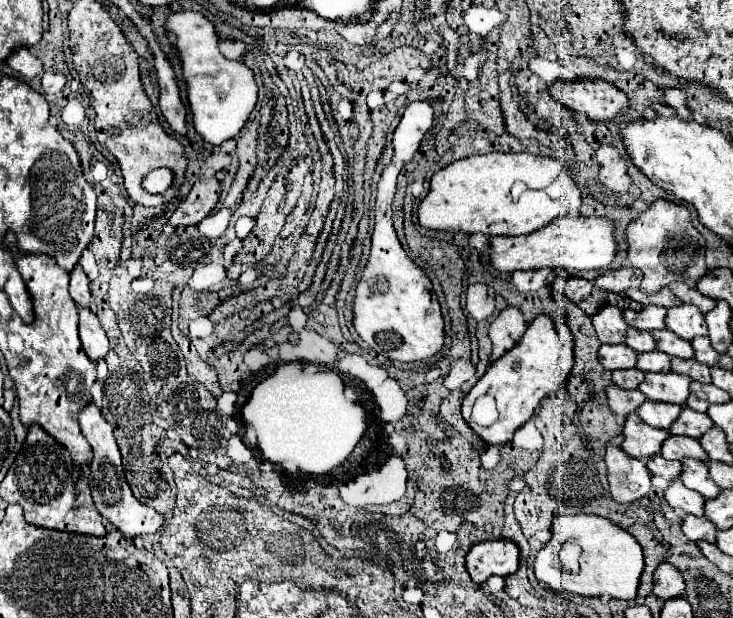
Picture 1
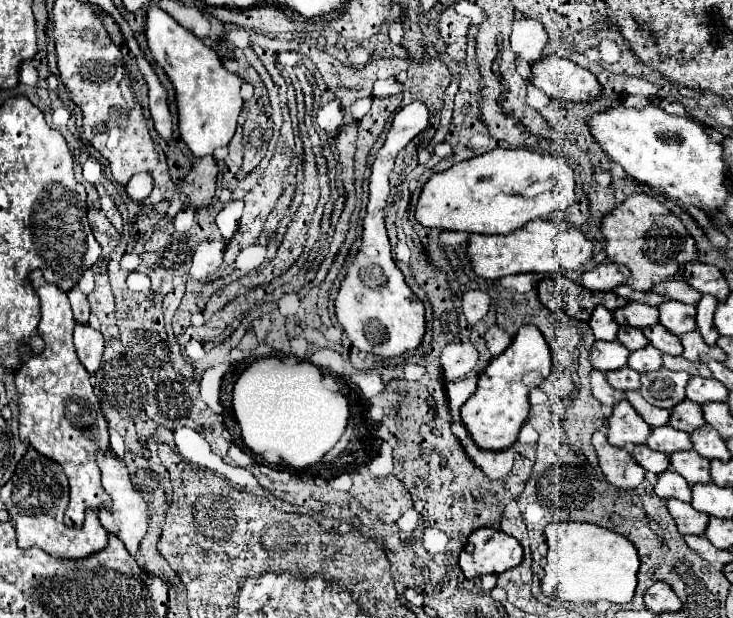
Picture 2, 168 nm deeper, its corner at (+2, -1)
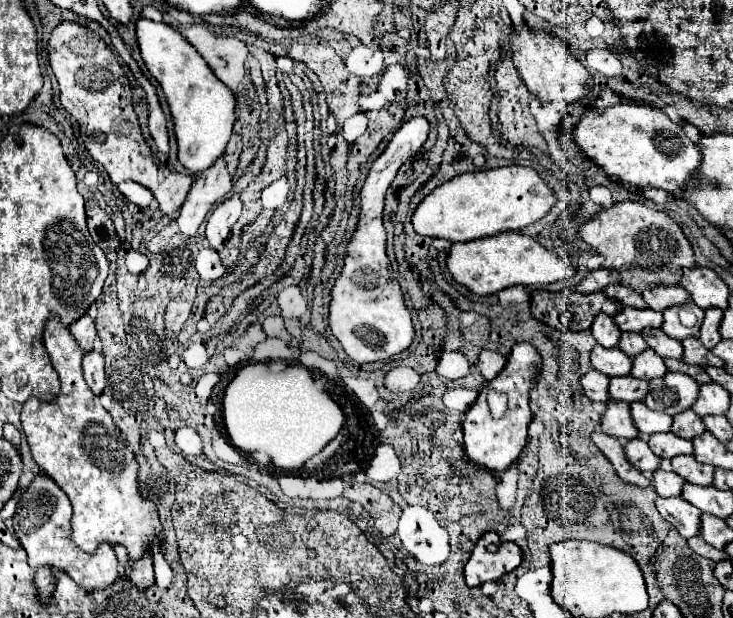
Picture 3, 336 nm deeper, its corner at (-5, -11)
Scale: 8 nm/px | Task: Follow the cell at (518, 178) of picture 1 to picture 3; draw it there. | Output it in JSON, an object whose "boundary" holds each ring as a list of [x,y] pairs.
{"boundary":[[[510,165],[490,171],[464,173],[438,185],[420,201],[412,215],[418,235],[442,237],[452,243],[474,241],[502,231],[520,231],[542,219],[556,205],[556,193],[540,179],[532,167]]]}

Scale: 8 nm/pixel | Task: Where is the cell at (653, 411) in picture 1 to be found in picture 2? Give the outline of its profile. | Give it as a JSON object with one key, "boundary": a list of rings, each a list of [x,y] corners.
{"boundary":[[[629,391],[627,393],[627,401],[635,407],[635,411],[645,419],[645,423],[649,423],[651,427],[663,427],[669,421],[669,411],[661,409],[661,407],[653,407],[649,405],[639,391]]]}

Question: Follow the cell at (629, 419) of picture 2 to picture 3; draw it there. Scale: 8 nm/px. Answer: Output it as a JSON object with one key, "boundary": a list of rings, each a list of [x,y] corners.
{"boundary":[[[608,399],[608,409],[602,415],[600,425],[606,435],[616,437],[620,443],[636,439],[640,435],[630,417],[630,403],[624,403],[624,401]]]}

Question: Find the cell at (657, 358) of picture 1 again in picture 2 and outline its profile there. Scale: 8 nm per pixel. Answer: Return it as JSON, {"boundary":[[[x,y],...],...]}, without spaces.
{"boundary":[[[647,345],[647,347],[641,349],[641,351],[633,351],[631,357],[629,357],[629,361],[627,361],[627,365],[629,365],[631,369],[639,371],[639,373],[643,373],[643,371],[657,371],[657,369],[661,369],[661,365],[663,365],[661,351],[655,349],[653,345]]]}

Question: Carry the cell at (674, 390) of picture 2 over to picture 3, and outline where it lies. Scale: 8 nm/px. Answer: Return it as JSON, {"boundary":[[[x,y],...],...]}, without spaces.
{"boundary":[[[666,373],[648,381],[646,405],[652,411],[662,411],[666,415],[676,415],[694,405],[698,399],[698,383],[684,373]]]}

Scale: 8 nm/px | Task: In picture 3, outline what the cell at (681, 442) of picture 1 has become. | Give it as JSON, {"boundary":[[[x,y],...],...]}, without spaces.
{"boundary":[[[654,433],[648,437],[648,447],[654,455],[662,459],[672,459],[676,455],[690,455],[692,453],[692,441],[680,439],[674,433]]]}

